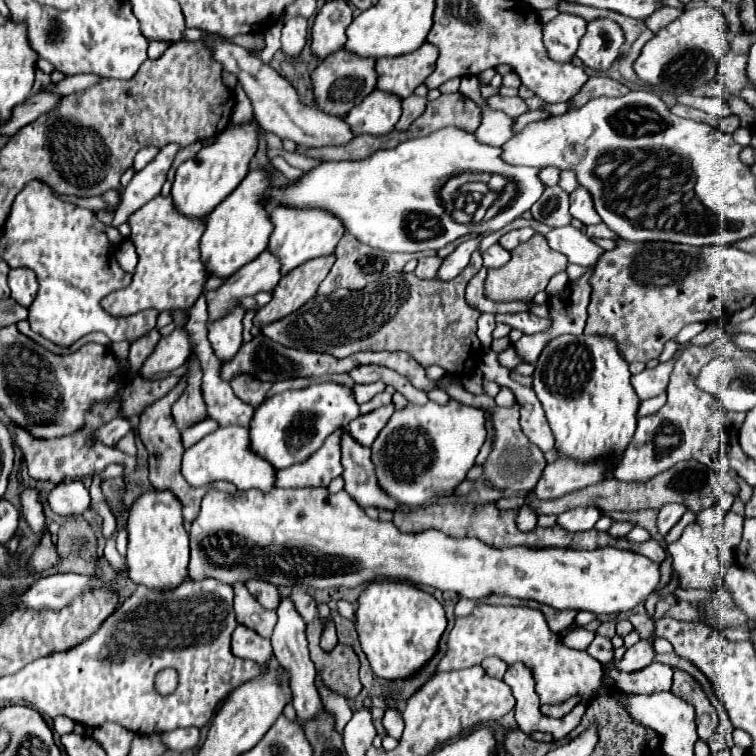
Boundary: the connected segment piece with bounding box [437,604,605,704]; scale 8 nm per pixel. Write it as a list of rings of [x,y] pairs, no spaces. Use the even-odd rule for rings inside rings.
[[[477,604],[467,618],[455,618],[455,626],[447,638],[447,650],[437,672],[471,668],[481,664],[487,656],[497,656],[507,664],[523,662],[531,668],[535,678],[535,692],[541,704],[563,704],[573,696],[581,696],[587,702],[601,686],[603,666],[583,650],[573,650],[563,644],[559,634],[551,632],[541,610],[527,606],[493,606]]]

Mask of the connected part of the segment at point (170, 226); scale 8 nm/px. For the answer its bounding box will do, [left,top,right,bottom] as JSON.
[103,196,207,316]

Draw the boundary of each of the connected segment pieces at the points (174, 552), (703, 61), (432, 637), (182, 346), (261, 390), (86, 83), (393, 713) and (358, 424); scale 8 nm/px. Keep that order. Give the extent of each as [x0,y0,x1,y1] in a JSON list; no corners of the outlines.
[[127,488,189,590],[633,6,731,94],[355,582,447,678],[139,328,193,378],[231,374,271,408],[55,74,101,94],[383,708,405,740],[349,404,395,446]]

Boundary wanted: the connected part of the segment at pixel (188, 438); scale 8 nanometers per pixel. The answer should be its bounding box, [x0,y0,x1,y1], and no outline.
[181,417,218,448]

